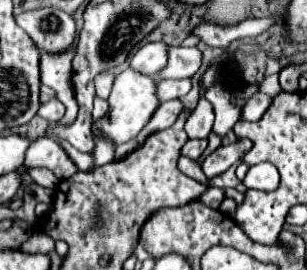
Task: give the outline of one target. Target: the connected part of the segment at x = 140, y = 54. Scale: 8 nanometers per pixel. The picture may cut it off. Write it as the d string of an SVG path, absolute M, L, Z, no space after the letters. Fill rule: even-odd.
M164 42L144 44L144 46L140 46L132 54L130 68L138 70L142 74L154 76L154 74L158 74L166 66L166 62L168 62L168 50L170 50L170 46L164 44Z

